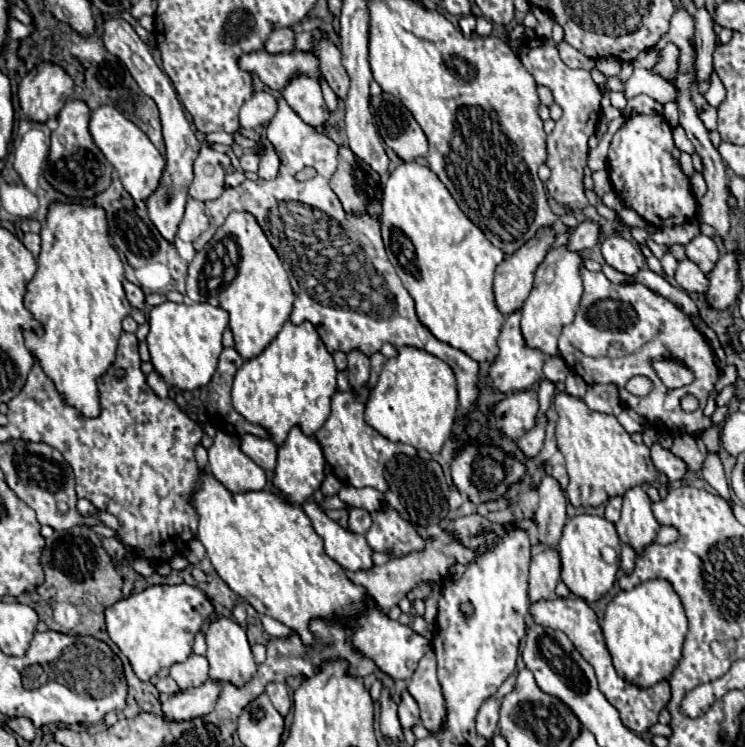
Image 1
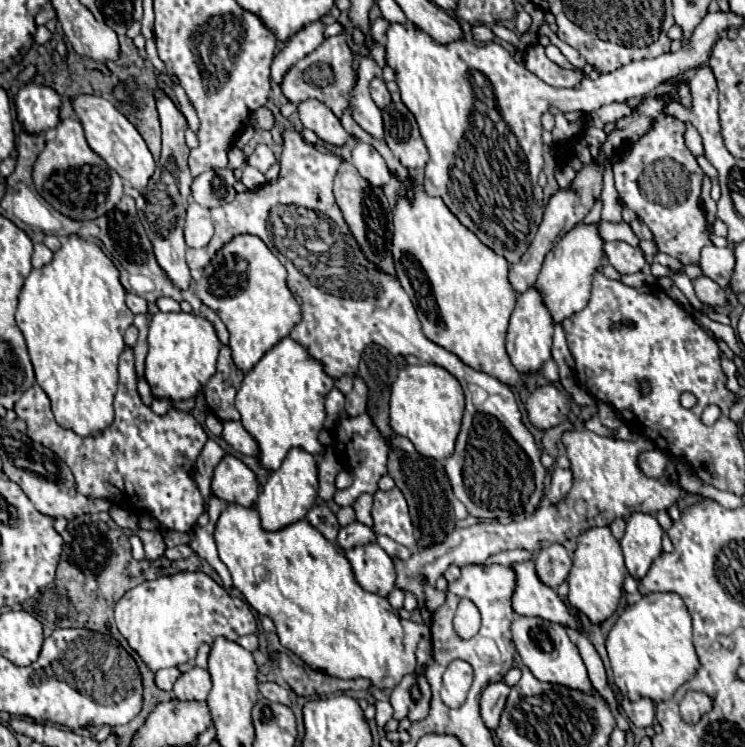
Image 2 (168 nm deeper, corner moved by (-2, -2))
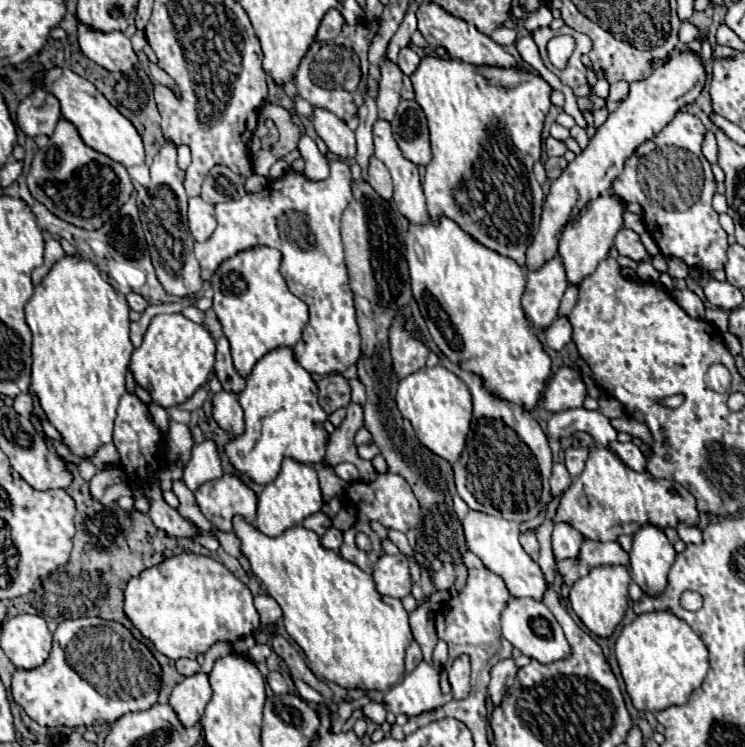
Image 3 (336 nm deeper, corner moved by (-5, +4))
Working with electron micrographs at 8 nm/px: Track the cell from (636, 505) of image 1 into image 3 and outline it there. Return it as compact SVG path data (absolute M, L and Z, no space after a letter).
M647 524L633 536L631 578L641 590L655 598L667 586L667 574L675 562L675 550L663 530Z

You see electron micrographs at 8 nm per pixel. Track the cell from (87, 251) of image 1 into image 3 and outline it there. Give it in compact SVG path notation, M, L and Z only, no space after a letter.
M65 256L51 268L41 284L35 286L35 292L25 306L25 318L33 332L31 390L39 398L47 420L61 434L61 442L71 454L87 460L103 444L113 440L113 422L119 398L125 394L125 374L133 352L129 340L129 306L125 298L101 278L101 272L93 262L83 256Z

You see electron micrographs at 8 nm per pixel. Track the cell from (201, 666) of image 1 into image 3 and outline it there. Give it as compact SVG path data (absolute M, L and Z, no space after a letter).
M197 672L193 676L187 676L183 682L179 682L171 696L169 706L175 710L179 722L189 728L197 722L201 722L205 706L211 700L211 686L209 678L203 672Z

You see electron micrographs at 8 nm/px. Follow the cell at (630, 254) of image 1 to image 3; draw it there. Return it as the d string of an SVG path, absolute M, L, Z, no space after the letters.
M621 228L617 232L617 236L615 236L615 248L619 250L621 256L629 256L629 258L633 258L637 262L647 258L647 250L645 250L639 234L629 230L629 228Z

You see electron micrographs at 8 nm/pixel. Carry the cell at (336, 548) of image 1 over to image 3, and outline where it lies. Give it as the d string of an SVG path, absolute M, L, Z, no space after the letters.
M403 554L397 556L381 556L375 564L373 578L377 584L377 592L391 598L405 598L411 594L411 574L407 566L407 558Z

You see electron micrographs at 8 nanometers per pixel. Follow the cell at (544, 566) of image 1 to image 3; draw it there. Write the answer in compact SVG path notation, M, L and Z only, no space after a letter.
M557 522L553 528L553 554L557 560L575 558L579 554L579 546L583 536L567 522Z

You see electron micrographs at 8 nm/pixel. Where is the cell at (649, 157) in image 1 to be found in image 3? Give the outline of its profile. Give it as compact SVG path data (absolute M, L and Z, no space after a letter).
M677 112L677 116L653 138L641 144L625 162L623 174L613 182L613 190L625 202L637 202L643 208L647 232L653 236L663 256L679 258L689 268L723 270L727 262L727 234L711 206L715 178L711 164L701 152L707 128L697 116Z

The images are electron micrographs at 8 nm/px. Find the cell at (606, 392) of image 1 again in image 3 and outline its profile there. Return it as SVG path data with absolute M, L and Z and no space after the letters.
M585 408L555 412L547 422L547 436L555 440L571 438L577 430L591 434L597 446L607 446L617 438L617 430L609 424L609 418L605 418L601 412L593 412Z

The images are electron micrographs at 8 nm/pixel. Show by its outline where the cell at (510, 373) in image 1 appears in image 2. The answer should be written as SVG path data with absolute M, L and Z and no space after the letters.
M530 288L528 292L520 294L516 300L516 308L510 316L510 326L508 326L508 334L506 334L506 352L510 356L510 362L514 364L514 368L518 368L518 372L522 376L540 372L542 366L552 358L550 356L552 330L554 330L554 324L550 320L550 312L542 304L538 290Z

